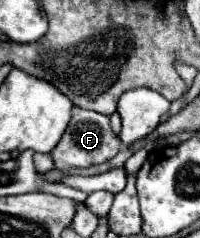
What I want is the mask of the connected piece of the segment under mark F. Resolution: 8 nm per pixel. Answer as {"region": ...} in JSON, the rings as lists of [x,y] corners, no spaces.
{"region":[[[74,107],[68,129],[66,129],[64,137],[60,139],[60,143],[52,151],[52,159],[54,159],[54,167],[58,171],[66,171],[70,167],[84,169],[84,167],[100,165],[100,163],[112,159],[118,153],[118,149],[120,149],[120,139],[110,129],[110,117]]]}

